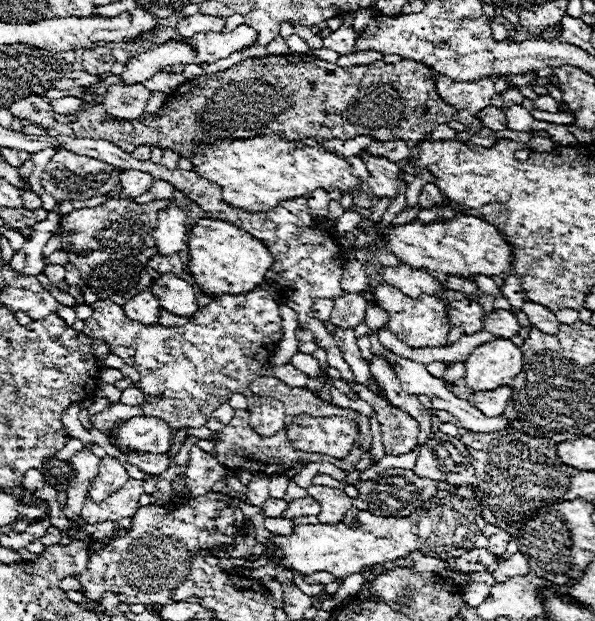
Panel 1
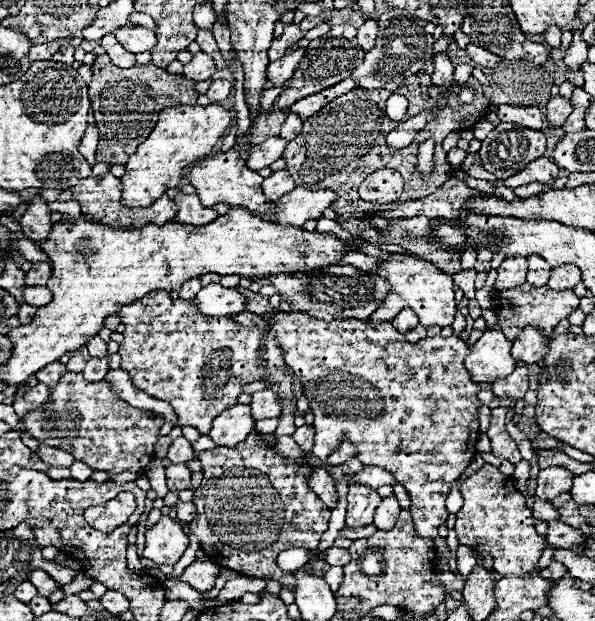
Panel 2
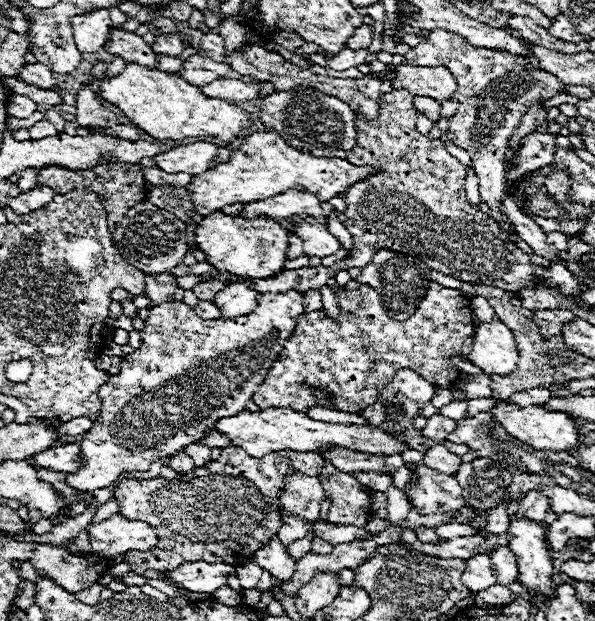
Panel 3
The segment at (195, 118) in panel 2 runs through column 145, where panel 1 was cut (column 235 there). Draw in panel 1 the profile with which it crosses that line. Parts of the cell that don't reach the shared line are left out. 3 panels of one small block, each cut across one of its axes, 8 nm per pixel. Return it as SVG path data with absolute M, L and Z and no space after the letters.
M272 132L250 140L224 140L208 148L200 148L192 158L192 164L196 174L210 178L222 188L224 202L244 210L270 210L284 198L308 198L318 188L348 194L362 190L362 180L352 174L346 160L322 148L294 146L292 140L284 140Z

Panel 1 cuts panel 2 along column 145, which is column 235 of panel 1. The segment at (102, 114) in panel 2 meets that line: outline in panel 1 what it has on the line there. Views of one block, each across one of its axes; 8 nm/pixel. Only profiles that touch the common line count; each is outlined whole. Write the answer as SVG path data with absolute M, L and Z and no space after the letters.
M288 54L288 56L264 56L264 58L246 58L232 68L212 74L212 76L198 76L180 84L168 100L158 108L156 116L138 118L138 120L116 120L106 114L102 102L88 104L80 110L80 114L70 120L72 132L76 138L100 138L108 140L120 150L128 154L134 152L138 146L158 146L160 150L168 148L178 152L184 158L192 158L196 148L208 146L212 142L222 142L224 138L254 138L256 134L266 134L268 130L276 130L276 134L284 134L284 138L302 140L302 138L316 138L316 140L354 140L356 136L372 136L374 140L388 142L392 138L404 142L420 142L438 124L448 122L462 122L468 134L478 134L480 120L448 106L440 94L436 94L436 80L434 72L414 60L400 60L398 64L368 64L368 66L354 66L354 68L340 68L332 62L318 60L308 54Z

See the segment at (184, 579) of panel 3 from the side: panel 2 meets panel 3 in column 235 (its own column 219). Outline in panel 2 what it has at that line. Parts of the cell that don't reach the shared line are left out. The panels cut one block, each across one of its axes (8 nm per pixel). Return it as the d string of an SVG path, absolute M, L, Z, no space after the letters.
M194 562L176 580L188 582L198 592L208 592L214 588L214 580L216 580L218 572L220 572L220 566L216 566L214 562Z

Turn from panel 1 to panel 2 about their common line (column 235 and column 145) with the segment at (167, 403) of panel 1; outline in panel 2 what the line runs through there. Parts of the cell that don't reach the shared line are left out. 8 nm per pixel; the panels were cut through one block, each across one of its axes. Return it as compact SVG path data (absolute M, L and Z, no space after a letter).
M154 290L142 300L122 306L120 320L126 324L120 368L130 372L138 390L168 402L176 410L180 426L194 426L200 434L208 434L212 420L238 402L246 384L268 374L260 360L260 346L268 330L246 328L226 316L204 316L192 306L192 300L172 300L166 290Z

